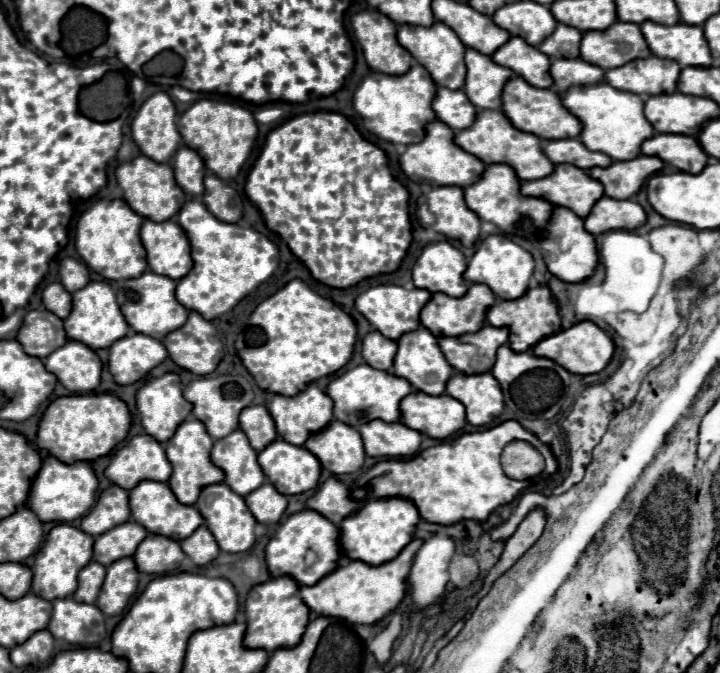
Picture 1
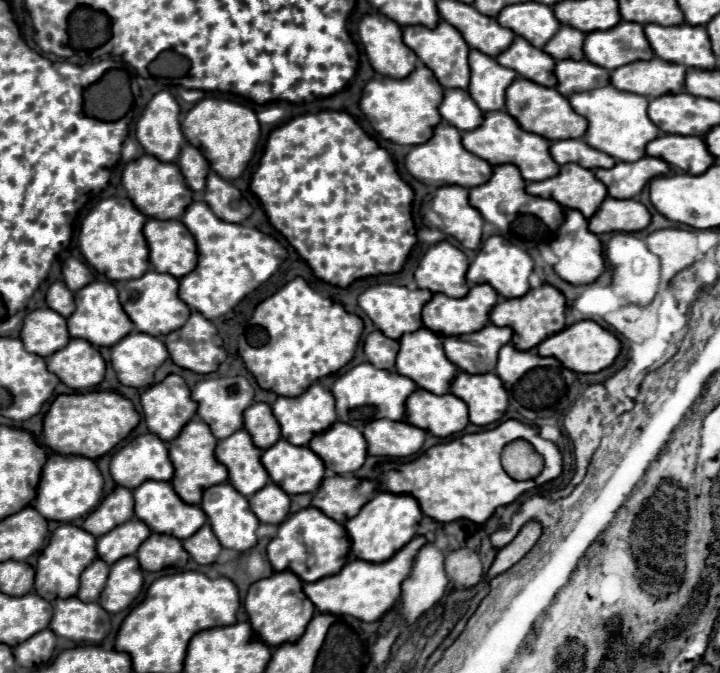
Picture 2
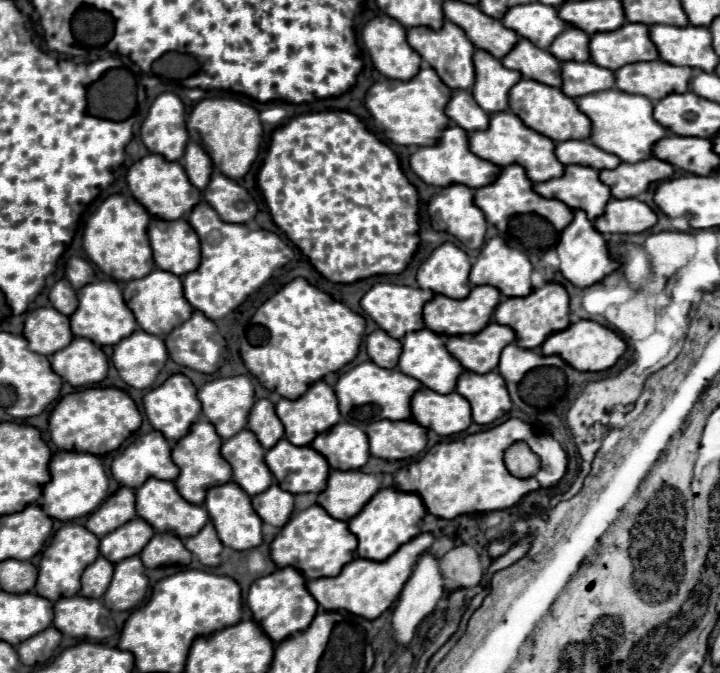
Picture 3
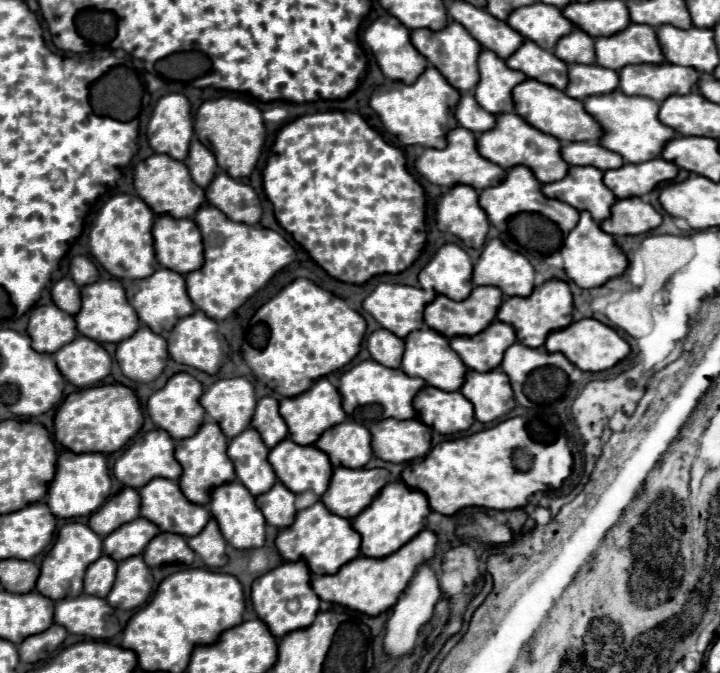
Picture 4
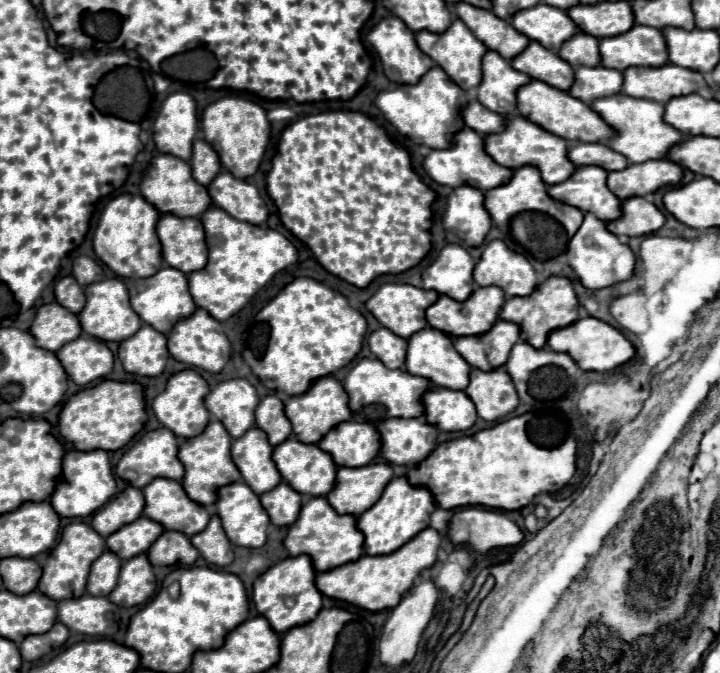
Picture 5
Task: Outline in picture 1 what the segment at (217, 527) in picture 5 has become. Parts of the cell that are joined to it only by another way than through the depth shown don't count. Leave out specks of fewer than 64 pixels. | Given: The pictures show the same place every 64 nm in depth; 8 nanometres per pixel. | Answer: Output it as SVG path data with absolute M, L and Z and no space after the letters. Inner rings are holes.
M204 524L192 536L182 540L180 546L186 552L186 556L190 556L194 560L194 564L198 564L198 566L204 566L204 564L212 562L220 552L212 532Z

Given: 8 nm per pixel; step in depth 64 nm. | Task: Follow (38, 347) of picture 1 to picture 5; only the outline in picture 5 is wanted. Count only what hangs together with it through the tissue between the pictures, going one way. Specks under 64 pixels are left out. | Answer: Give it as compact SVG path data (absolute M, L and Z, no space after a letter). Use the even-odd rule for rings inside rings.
M52 302L38 308L38 314L30 326L30 332L34 334L36 344L40 348L58 352L64 344L76 340L82 334L82 328L76 314L68 312L58 302Z

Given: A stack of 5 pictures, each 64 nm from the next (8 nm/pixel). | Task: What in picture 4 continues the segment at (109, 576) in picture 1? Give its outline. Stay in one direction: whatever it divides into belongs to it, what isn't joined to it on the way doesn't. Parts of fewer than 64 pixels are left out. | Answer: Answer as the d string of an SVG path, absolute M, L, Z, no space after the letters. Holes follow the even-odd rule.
M132 556L118 564L116 582L108 594L108 604L122 610L138 608L146 602L154 586L150 568L144 564L142 556Z

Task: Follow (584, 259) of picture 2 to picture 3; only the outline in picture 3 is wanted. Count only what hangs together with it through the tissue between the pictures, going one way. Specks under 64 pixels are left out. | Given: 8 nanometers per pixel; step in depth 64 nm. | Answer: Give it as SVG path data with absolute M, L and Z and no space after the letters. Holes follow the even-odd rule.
M584 210L574 212L574 220L568 228L564 228L556 252L560 256L560 272L564 274L566 280L570 280L578 288L588 288L592 284L598 284L602 278L606 278L608 274L620 268L620 262L616 262L610 256L604 236L594 228L594 224L588 220Z

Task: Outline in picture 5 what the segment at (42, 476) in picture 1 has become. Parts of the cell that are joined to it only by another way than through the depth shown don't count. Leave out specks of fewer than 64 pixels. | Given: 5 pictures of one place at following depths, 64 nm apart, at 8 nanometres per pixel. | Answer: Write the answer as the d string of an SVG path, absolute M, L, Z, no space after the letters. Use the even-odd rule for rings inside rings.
M68 450L62 460L62 480L58 482L50 502L60 516L84 518L102 508L114 494L116 494L116 480L106 450L92 450L92 452Z

